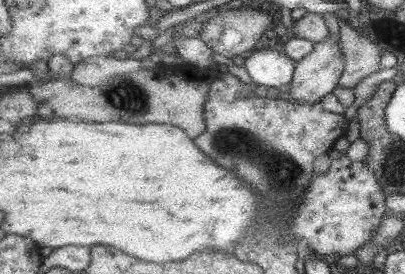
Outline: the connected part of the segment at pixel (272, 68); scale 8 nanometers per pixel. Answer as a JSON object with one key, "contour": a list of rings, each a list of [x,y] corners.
{"contour":[[[259,47],[246,60],[245,67],[255,84],[279,88],[295,80],[298,63],[284,50]]]}

